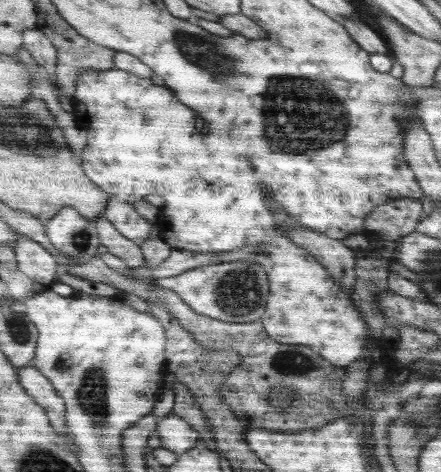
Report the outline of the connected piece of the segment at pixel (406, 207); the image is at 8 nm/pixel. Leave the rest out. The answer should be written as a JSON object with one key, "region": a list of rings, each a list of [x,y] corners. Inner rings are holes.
{"region":[[[400,199],[388,202],[384,206],[376,206],[364,222],[364,230],[376,239],[397,241],[415,231],[422,216],[420,199]]]}

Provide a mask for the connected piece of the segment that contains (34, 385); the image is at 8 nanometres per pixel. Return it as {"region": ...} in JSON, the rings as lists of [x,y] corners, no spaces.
{"region":[[[29,365],[18,370],[20,385],[38,402],[43,405],[47,415],[52,420],[52,425],[62,432],[70,445],[70,436],[67,433],[65,419],[65,400],[57,393],[57,390],[35,367]]]}

